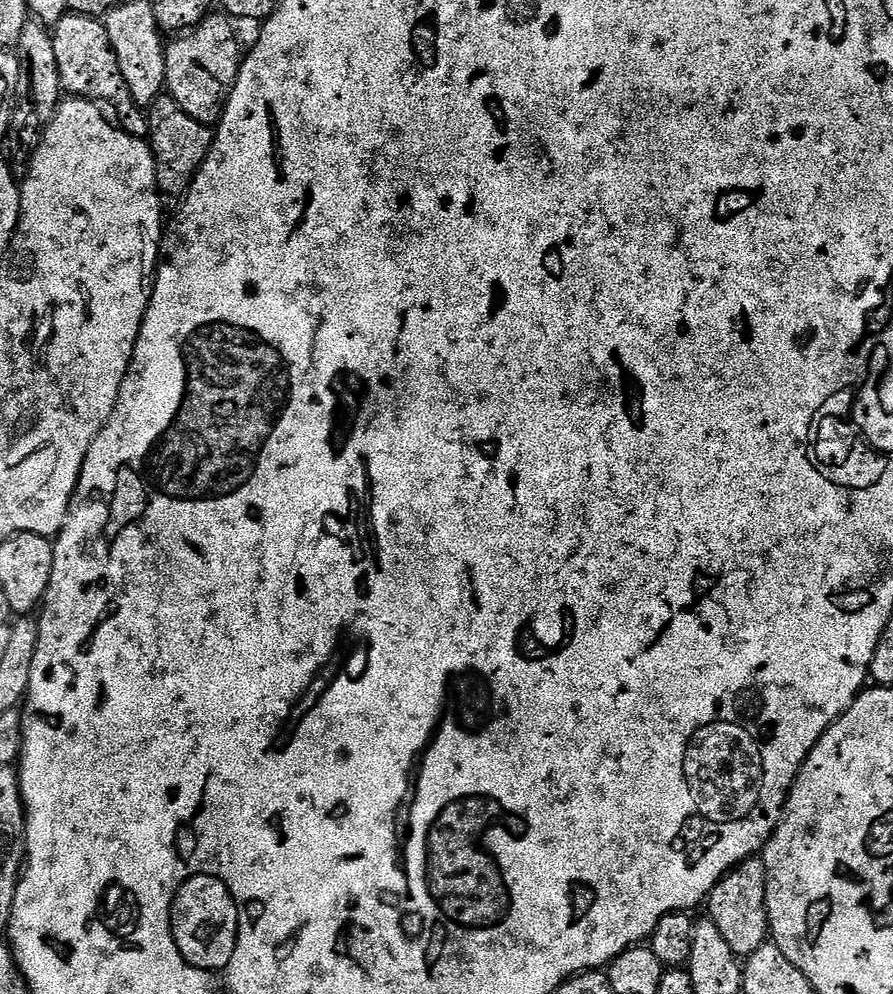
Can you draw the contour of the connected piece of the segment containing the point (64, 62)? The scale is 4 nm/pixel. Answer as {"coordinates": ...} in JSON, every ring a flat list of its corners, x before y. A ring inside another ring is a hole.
{"coordinates":[[69,14,62,17,52,32,54,58,58,58,60,82,65,93,93,102,116,100,125,95,126,89,118,58,112,49,110,34,103,19,94,16]]}

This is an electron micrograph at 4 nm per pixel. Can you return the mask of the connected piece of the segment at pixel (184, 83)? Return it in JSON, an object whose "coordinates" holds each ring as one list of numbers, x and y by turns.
{"coordinates":[[221,14,205,16,201,24,196,25,187,34,181,35,167,45,164,53,166,74,164,83,167,95,175,100,176,105,190,118,200,121,201,124,215,125,219,121,228,96,232,92,232,85,240,75,242,63,242,48,232,37,232,28,229,17]]}

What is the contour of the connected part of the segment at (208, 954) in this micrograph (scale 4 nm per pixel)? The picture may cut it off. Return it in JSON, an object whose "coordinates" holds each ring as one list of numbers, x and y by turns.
{"coordinates":[[194,875,180,888,172,904,172,933,179,952,195,969,216,974,227,971,239,948,242,912,231,885,214,875]]}

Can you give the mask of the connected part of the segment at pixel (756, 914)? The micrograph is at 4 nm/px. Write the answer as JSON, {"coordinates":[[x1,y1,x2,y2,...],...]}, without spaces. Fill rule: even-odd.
{"coordinates":[[753,858,743,860,737,868,730,869,727,874,714,886,706,901,707,915,722,930,722,938,726,938,730,950,734,950,737,958,747,958,761,948,763,944,769,943,770,929,768,926,768,907,766,906,766,866,763,859]]}

